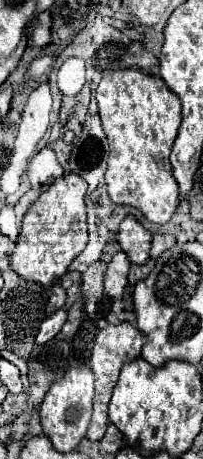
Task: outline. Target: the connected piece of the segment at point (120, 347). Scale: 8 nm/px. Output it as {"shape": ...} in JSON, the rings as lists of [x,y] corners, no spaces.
{"shape":[[[119,323],[119,325],[109,325],[105,327],[103,331],[99,331],[97,339],[95,339],[95,345],[93,345],[93,351],[91,351],[91,359],[89,359],[89,367],[93,369],[95,373],[95,397],[93,397],[93,417],[91,417],[91,425],[87,429],[87,439],[89,441],[99,441],[103,435],[105,435],[105,429],[109,425],[109,417],[107,417],[107,405],[109,405],[109,399],[111,399],[111,391],[117,383],[117,377],[119,377],[119,371],[125,363],[133,361],[139,357],[141,353],[141,345],[145,343],[145,335],[133,327],[131,323]]]}

